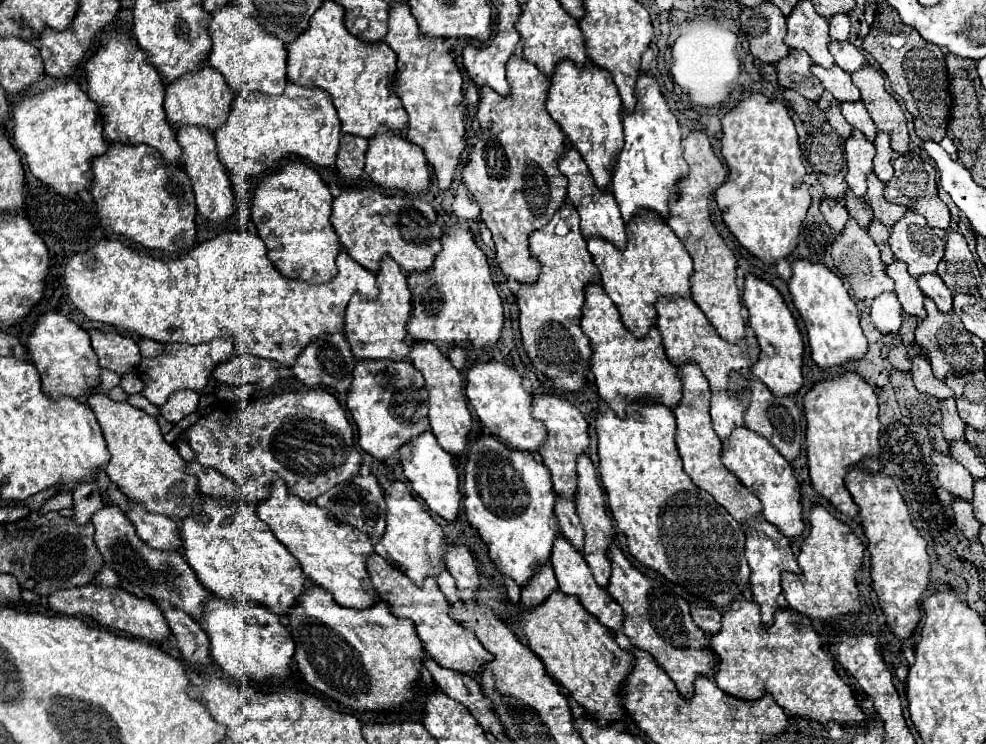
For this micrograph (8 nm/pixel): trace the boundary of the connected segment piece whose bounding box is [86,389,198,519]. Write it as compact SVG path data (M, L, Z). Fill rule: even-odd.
M90 389L86 393L86 405L96 413L110 451L110 461L104 471L126 497L138 499L148 511L162 513L172 519L184 519L198 509L198 503L192 503L198 501L198 481L184 471L186 461L170 443L166 443L152 415L132 407L126 401L114 401L108 393L98 389Z

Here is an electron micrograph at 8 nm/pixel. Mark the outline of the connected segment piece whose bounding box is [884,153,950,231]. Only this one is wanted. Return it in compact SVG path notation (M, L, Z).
M916 153L900 155L894 159L894 177L890 183L886 183L884 197L886 197L886 201L906 205L912 213L922 215L930 227L944 229L944 231L950 229L950 211L948 211L946 203L938 197L938 191L936 191L936 169L924 157L920 157Z

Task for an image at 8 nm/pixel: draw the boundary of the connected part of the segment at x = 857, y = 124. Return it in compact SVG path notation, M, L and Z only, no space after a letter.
M842 103L842 115L854 129L860 129L868 141L874 141L876 125L862 103Z

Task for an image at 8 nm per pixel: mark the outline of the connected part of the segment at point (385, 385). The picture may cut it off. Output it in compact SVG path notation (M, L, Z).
M358 359L352 371L352 389L348 391L346 407L352 413L352 419L358 425L358 445L372 457L386 461L398 451L398 447L410 441L414 435L430 429L428 425L428 407L426 393L420 393L424 387L424 377L414 369L410 361L368 361Z

